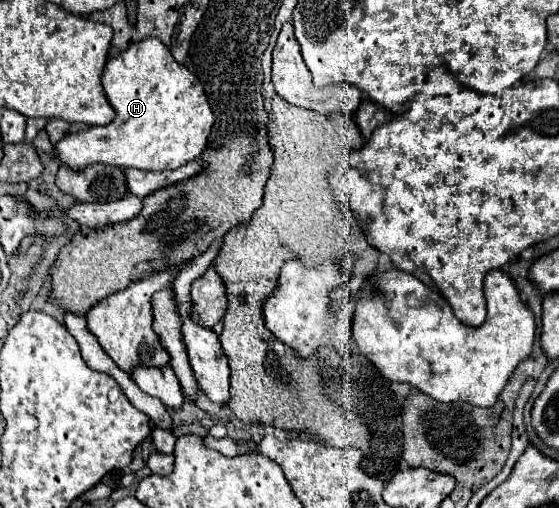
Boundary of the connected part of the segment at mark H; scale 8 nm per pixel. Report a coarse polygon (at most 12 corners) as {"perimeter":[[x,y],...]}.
{"perimeter":[[159,39],[109,59],[115,119],[55,161],[167,171],[215,123],[201,81]]}

